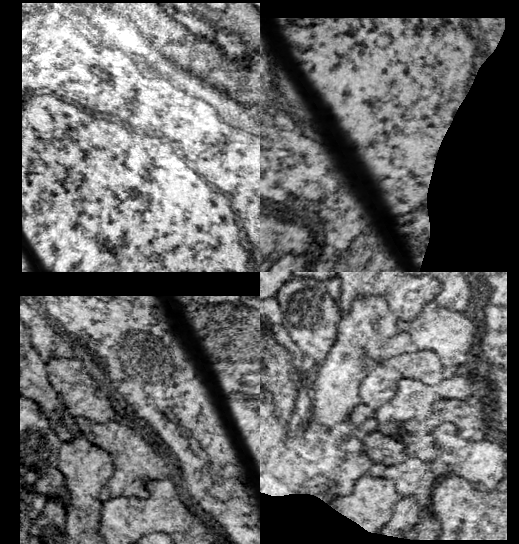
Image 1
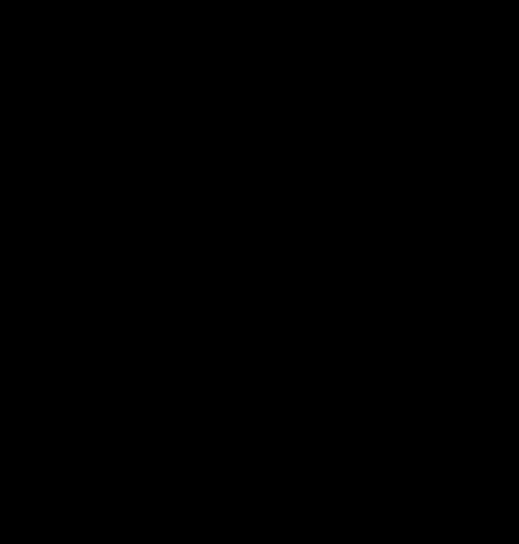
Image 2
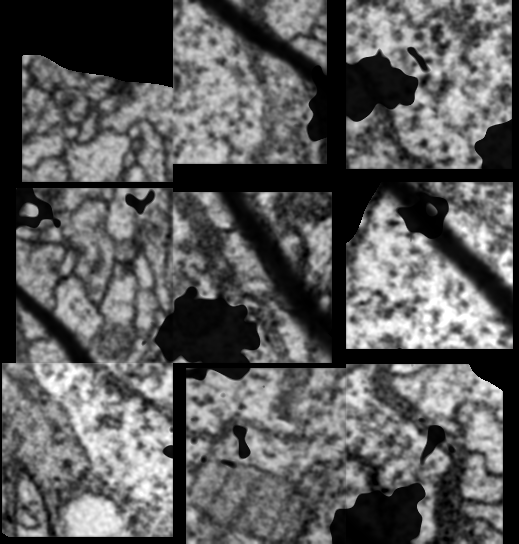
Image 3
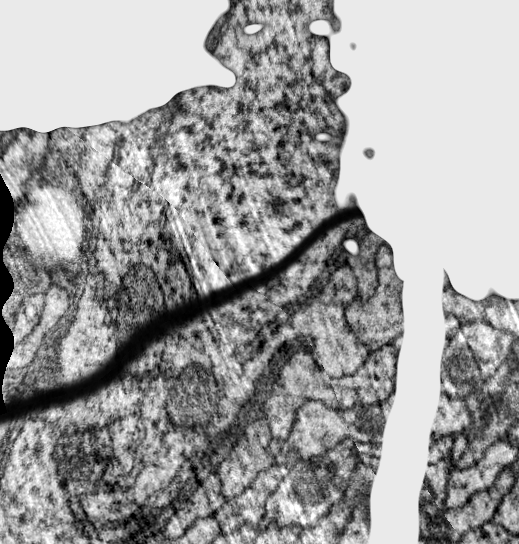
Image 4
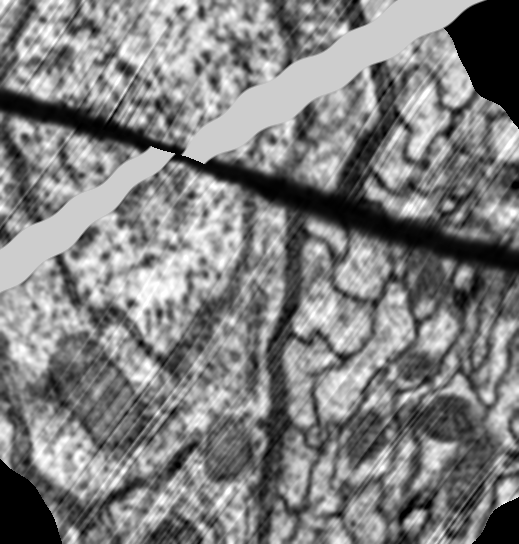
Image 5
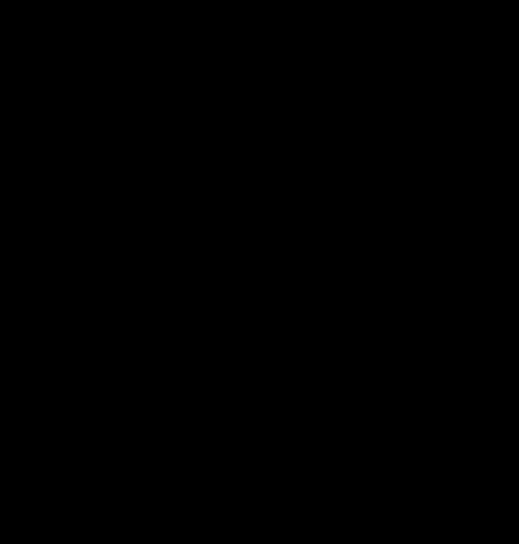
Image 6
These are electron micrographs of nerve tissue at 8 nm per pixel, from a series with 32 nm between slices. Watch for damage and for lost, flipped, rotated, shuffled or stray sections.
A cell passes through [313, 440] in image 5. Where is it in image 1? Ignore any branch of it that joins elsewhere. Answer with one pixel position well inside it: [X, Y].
[135, 464]

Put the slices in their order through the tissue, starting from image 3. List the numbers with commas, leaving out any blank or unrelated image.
3, 5, 4, 1

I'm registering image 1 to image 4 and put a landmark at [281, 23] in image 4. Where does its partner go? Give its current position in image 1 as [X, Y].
[199, 257]

